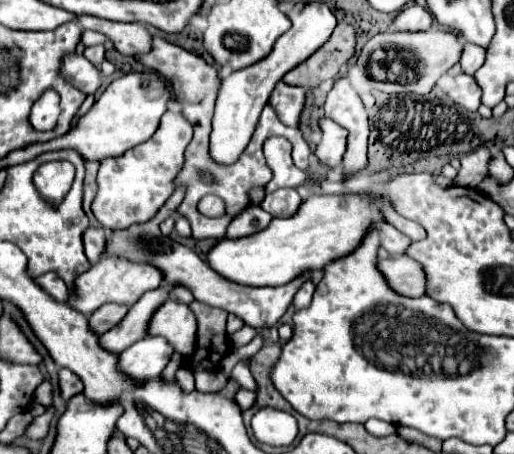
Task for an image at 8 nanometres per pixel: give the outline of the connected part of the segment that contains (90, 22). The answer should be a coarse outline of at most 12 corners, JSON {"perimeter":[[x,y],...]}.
{"perimeter":[[79,16],[81,30],[111,38],[121,54],[151,50],[153,36],[141,24]]}

